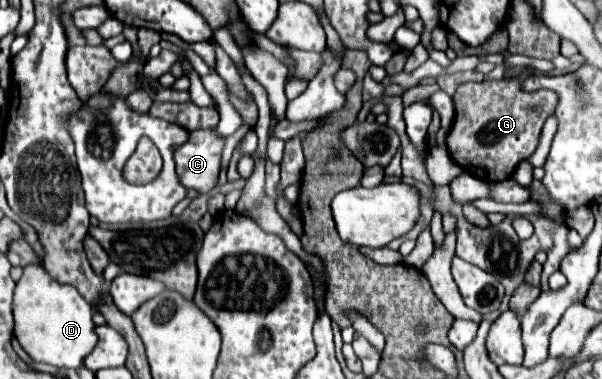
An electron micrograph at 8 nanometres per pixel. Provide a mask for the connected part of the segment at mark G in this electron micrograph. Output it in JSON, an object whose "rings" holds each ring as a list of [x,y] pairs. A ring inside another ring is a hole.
{"rings":[[[519,78],[467,82],[457,88],[453,100],[455,122],[447,136],[447,150],[465,172],[487,182],[507,180],[517,164],[537,150],[543,124],[557,104],[551,90],[523,92]]]}

